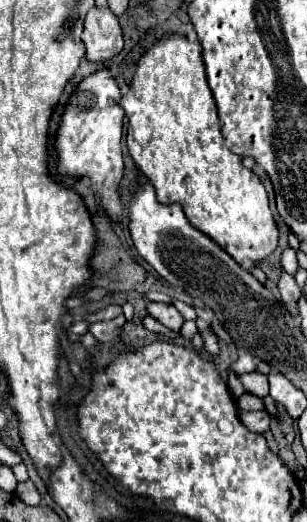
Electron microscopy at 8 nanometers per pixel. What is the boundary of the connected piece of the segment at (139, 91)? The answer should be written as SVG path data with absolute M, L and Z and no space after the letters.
M169 36L157 42L137 64L137 72L131 82L131 92L121 98L121 106L127 116L127 146L139 166L139 170L155 186L157 200L161 204L179 202L191 226L219 244L237 264L245 260L257 264L267 258L279 240L279 230L273 220L267 192L261 180L241 164L241 156L233 154L221 136L217 106L207 84L205 64L201 56L201 44L189 42L183 36Z

